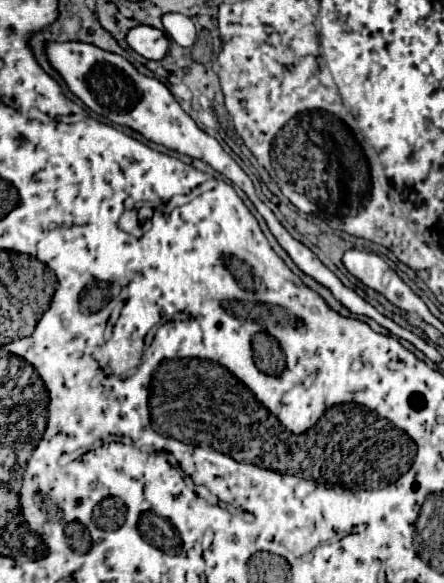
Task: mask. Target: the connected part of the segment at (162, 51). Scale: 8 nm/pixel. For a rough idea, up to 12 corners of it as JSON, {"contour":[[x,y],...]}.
{"contour":[[135,26],[129,46],[147,60],[163,60],[169,38],[153,26]]}

